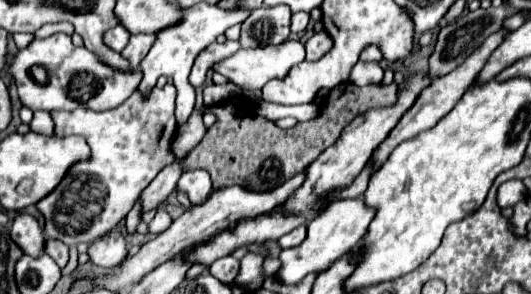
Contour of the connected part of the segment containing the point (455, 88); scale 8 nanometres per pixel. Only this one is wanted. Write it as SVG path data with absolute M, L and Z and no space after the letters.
M501 28L501 30L495 32L495 34L491 34L491 36L487 38L487 42L483 42L483 46L479 46L479 48L471 54L471 58L467 58L457 70L453 70L453 72L447 74L447 76L435 78L435 82L431 82L427 88L423 88L423 92L419 94L419 98L415 100L415 104L403 114L403 118L399 120L399 124L397 124L397 126L389 132L389 136L375 148L373 156L371 156L371 170L373 170L373 172L377 172L377 170L383 166L383 162L387 162L387 158L391 156L391 152L393 152L401 142L411 140L411 138L415 138L417 134L433 128L433 126L459 102L459 98L467 92L467 88L469 88L469 86L473 84L473 80L477 78L479 70L483 68L483 62L485 62L485 60L491 56L491 52L503 42L503 36L505 36L505 34L507 34L505 28Z

